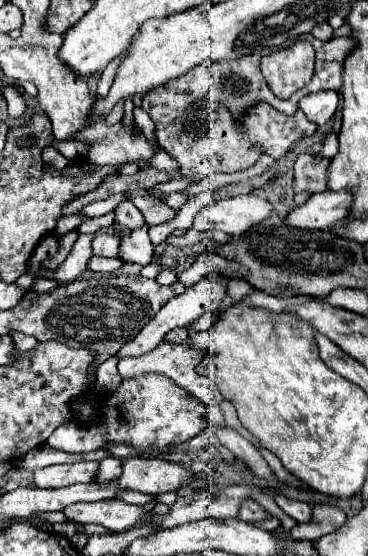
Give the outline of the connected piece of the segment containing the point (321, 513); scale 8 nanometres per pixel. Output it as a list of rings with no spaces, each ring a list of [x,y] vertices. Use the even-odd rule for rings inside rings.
[[[322,503],[314,505],[312,508],[312,516],[308,522],[304,524],[296,524],[290,530],[290,536],[294,540],[318,540],[324,534],[336,532],[336,528],[340,528],[346,520],[346,514],[340,508]]]

